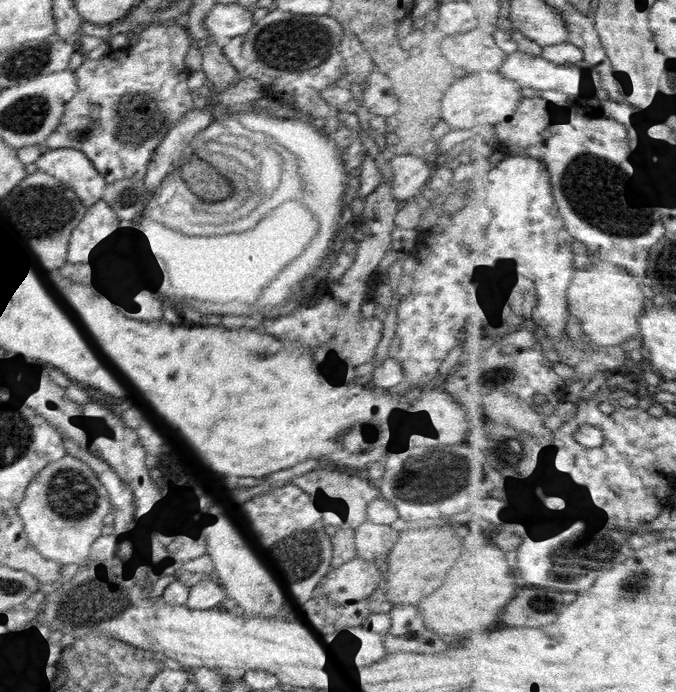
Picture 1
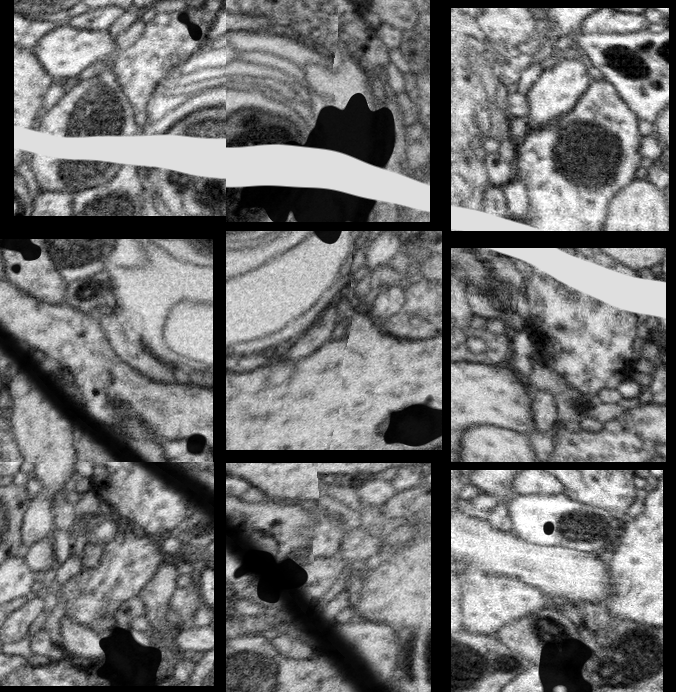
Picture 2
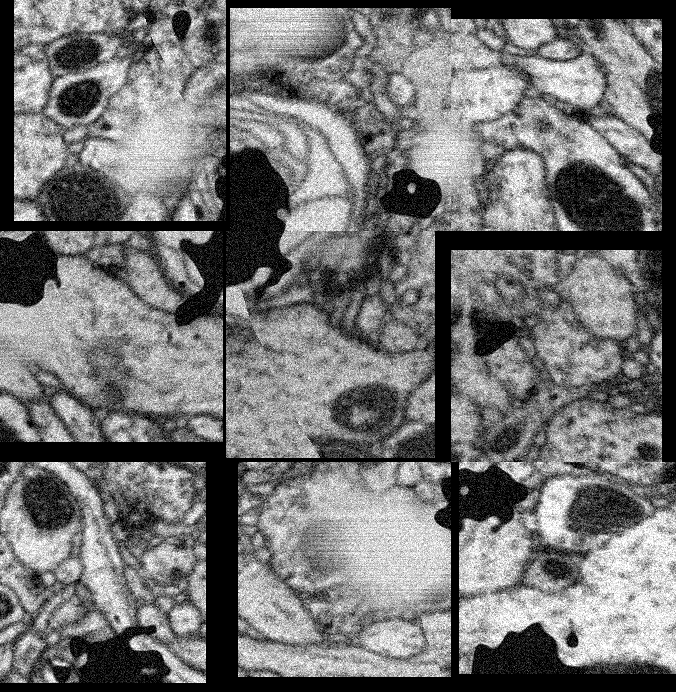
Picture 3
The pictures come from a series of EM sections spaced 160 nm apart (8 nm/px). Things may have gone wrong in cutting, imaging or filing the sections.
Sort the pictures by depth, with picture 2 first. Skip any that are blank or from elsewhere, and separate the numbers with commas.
2, 3, 1

